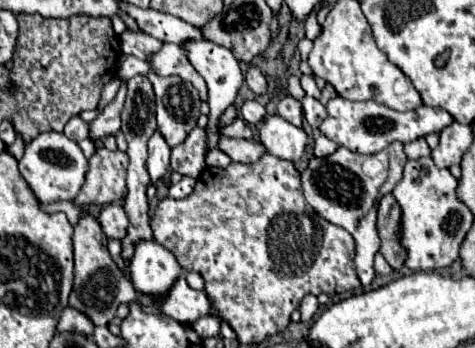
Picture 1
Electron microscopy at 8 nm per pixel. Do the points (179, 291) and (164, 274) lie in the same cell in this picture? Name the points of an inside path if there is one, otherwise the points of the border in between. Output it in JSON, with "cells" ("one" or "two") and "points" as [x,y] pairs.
{"cells":"two","points":[[136,291],[161,297],[161,295],[167,293],[170,286],[176,281],[176,278],[184,274]]}

